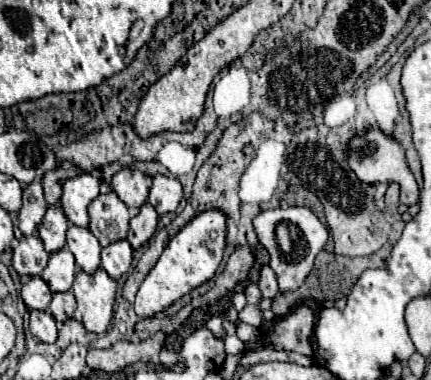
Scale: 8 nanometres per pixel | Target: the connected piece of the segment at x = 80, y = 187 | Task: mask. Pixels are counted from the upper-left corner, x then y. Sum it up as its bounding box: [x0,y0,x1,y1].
[61,173,99,227]

